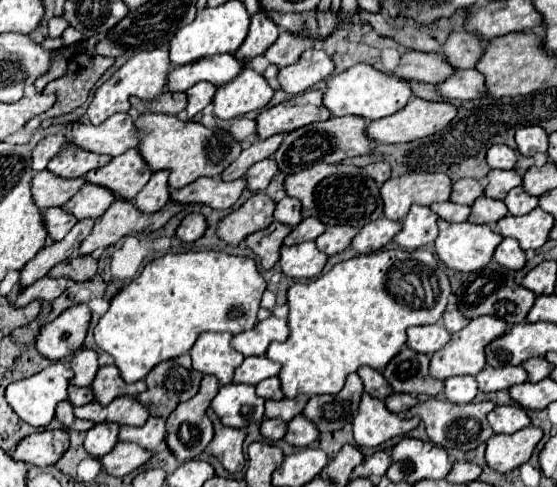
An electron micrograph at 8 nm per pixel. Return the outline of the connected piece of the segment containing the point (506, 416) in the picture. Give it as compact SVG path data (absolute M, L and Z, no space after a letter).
M495 406L495 410L487 414L487 420L495 434L513 434L531 424L527 412L521 406Z

